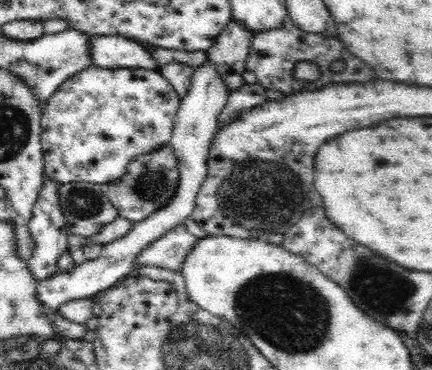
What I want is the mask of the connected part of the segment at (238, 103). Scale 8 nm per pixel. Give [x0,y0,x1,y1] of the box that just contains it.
[218,81,267,127]

